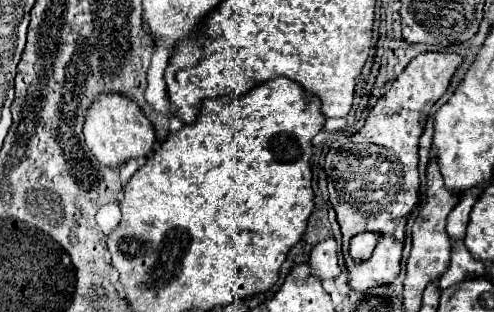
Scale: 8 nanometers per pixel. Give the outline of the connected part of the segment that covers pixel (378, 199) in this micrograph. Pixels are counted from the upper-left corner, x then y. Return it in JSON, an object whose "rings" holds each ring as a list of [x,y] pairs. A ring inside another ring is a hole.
{"rings":[[[424,52],[412,58],[406,70],[392,82],[390,90],[370,110],[364,128],[346,142],[334,142],[326,154],[324,170],[328,178],[330,204],[336,210],[336,220],[342,232],[342,256],[348,268],[348,286],[356,292],[384,286],[400,274],[406,216],[414,210],[420,190],[418,138],[432,106],[448,90],[460,62],[462,56],[452,52]],[[364,178],[378,178],[378,182],[366,182]],[[360,232],[376,232],[382,240],[378,240],[370,260],[354,264],[348,254],[348,244],[350,238]]]}

